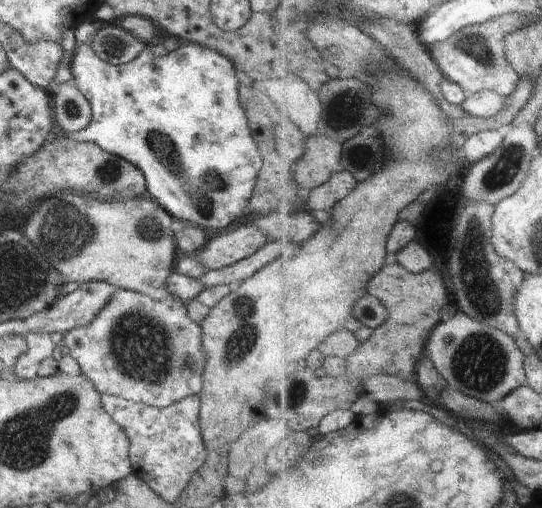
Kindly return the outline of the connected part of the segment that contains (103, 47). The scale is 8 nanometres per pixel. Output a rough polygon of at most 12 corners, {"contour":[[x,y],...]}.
{"contour":[[121,26],[97,32],[98,58],[118,66],[139,57],[148,45]]}

